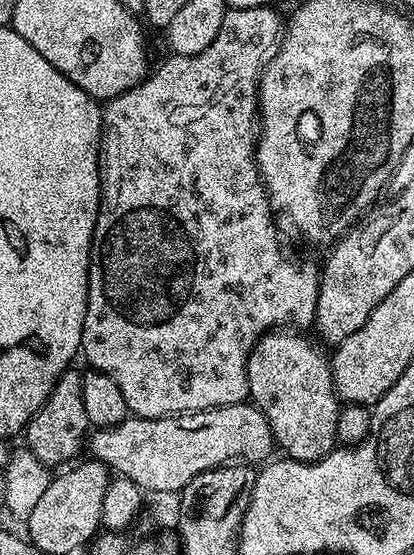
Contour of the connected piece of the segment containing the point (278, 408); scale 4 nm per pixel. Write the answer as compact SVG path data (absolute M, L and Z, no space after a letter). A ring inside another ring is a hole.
M273 329L255 343L248 358L248 394L251 402L266 417L279 450L281 447L287 458L297 459L299 463L316 463L337 446L336 430L342 403L336 398L332 365L326 351L324 355L325 348L315 338L307 339L304 335L307 334L292 329Z

